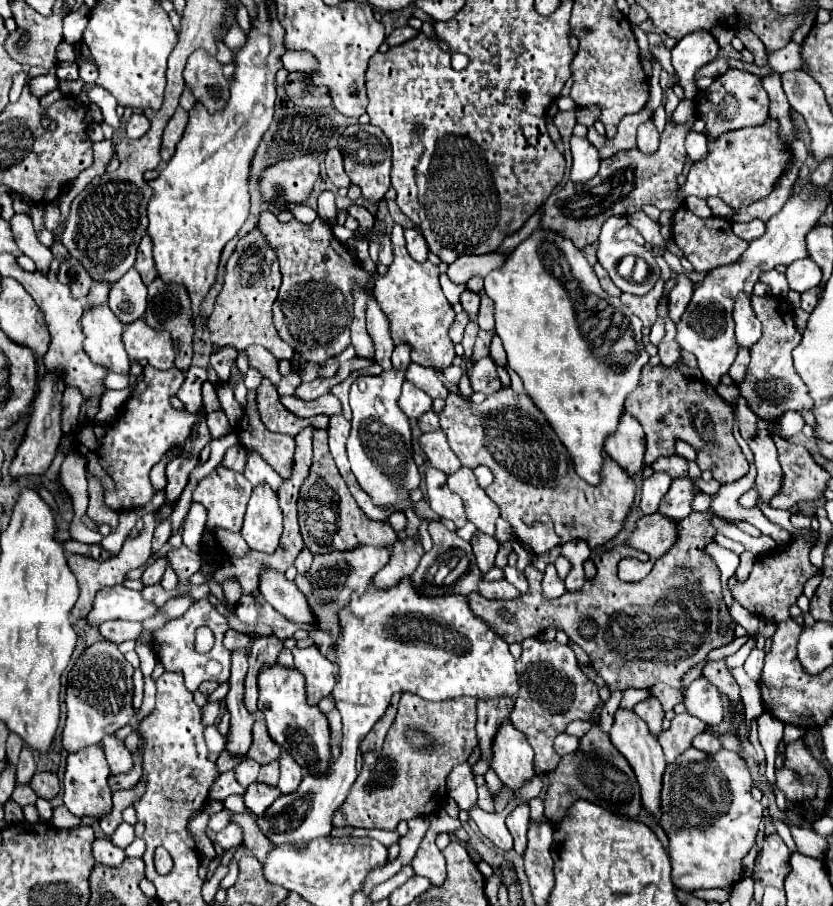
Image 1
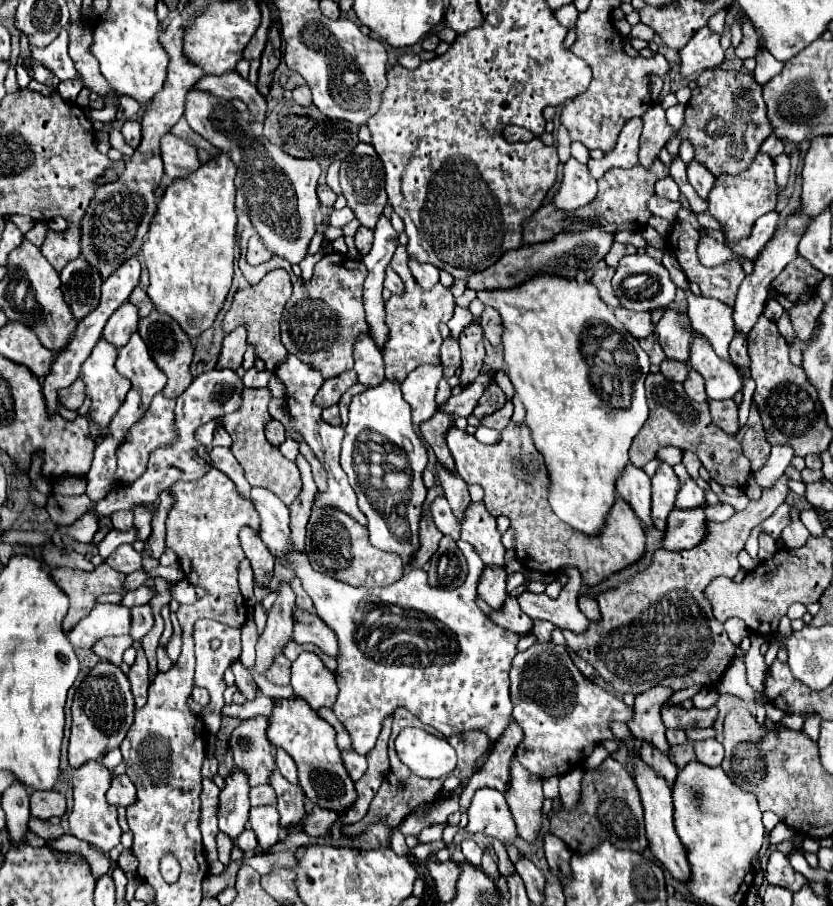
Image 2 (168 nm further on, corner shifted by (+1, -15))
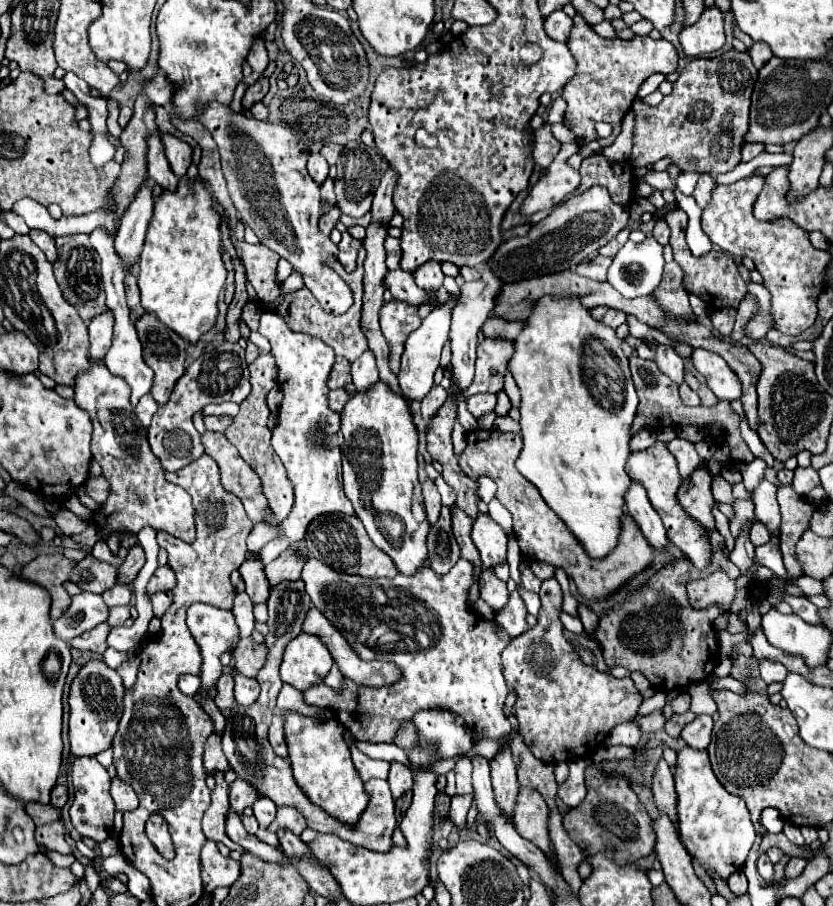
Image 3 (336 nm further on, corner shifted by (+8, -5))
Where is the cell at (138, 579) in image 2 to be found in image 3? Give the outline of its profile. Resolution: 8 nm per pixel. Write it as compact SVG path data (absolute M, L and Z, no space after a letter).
M86 555L74 565L68 581L76 583L82 591L104 593L116 583L116 569L110 563L98 561L92 555Z

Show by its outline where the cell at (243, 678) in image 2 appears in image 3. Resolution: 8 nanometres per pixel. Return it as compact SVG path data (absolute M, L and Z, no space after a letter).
M236 673L234 677L236 677L234 693L236 693L238 705L242 705L242 707L252 705L252 703L258 699L258 695L260 695L260 685L258 685L258 681L256 681L256 679L242 677L240 673Z

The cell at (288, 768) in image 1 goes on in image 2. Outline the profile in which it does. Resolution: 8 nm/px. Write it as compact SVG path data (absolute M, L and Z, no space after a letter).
M277 749L277 757L275 757L275 763L277 763L277 769L279 773L293 785L297 785L297 767L295 767L295 761L281 749Z

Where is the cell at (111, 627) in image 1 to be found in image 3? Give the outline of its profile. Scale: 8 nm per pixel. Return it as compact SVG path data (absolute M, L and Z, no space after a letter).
M104 623L94 627L88 633L82 633L74 639L70 639L70 647L76 647L80 651L92 651L92 653L104 653L106 651L106 635L110 633L110 627L106 627Z

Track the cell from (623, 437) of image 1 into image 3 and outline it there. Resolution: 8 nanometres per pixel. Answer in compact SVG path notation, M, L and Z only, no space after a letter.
M636 481L632 483L630 493L626 495L626 509L628 509L630 517L636 521L636 525L640 527L640 531L644 533L650 547L654 547L660 553L666 551L670 545L670 539L666 535L664 523L662 523L660 515L654 511L654 507L650 505L644 487Z

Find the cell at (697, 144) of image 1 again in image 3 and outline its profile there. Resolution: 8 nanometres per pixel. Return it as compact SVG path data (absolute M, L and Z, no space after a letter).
M702 175L696 189L694 189L694 199L698 203L700 209L704 209L708 203L710 203L710 197L712 197L712 189L716 187L716 183L712 181L710 175Z

